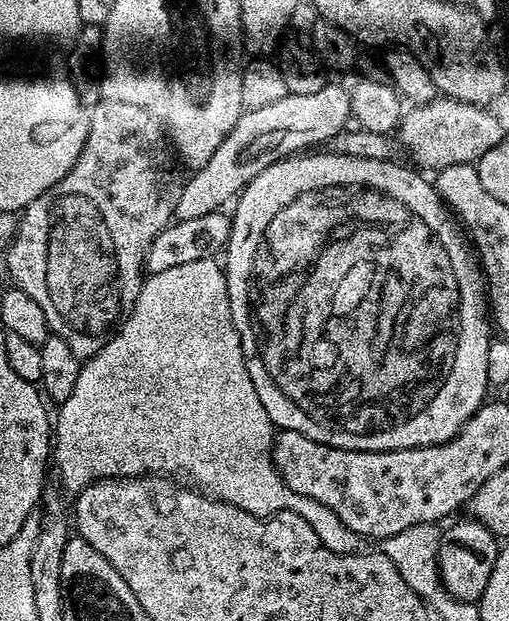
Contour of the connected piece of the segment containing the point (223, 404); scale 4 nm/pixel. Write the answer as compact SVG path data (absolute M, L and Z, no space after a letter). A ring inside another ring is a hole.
M213 257L192 260L192 264L180 264L176 268L168 268L168 272L149 275L142 283L142 291L138 294L136 304L121 325L107 338L100 352L96 352L81 363L76 388L73 389L72 396L57 407L58 418L56 414L56 421L52 426L52 462L55 467L58 465L59 480L57 481L67 495L77 496L85 486L98 482L101 478L136 478L149 475L151 472L165 472L170 476L187 474L195 482L191 482L195 487L201 488L209 497L217 501L239 506L244 512L252 512L257 518L269 518L271 514L278 514L281 510L291 510L304 516L304 520L312 524L312 532L316 532L316 536L332 552L359 553L364 546L364 539L360 535L352 532L352 528L348 528L348 524L344 524L344 520L340 520L336 512L332 512L332 508L324 508L324 504L292 492L292 488L288 488L288 484L284 484L284 480L280 480L276 472L272 460L276 427L270 421L268 412L264 412L264 404L260 404L260 396L256 396L252 376L248 376L240 336L236 332L230 311L226 276L223 267L219 263L217 266L214 261Z

